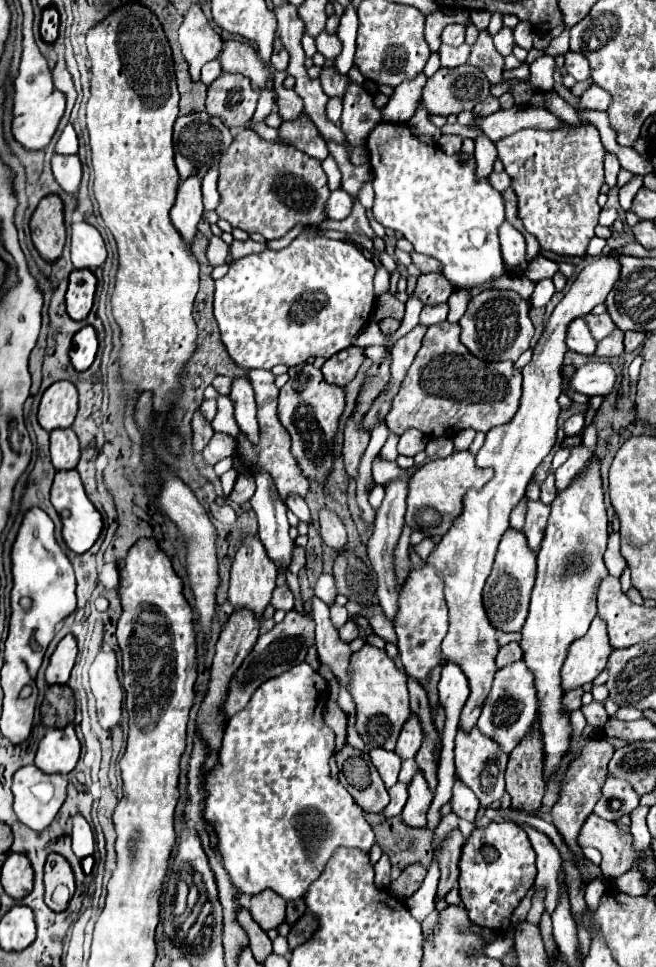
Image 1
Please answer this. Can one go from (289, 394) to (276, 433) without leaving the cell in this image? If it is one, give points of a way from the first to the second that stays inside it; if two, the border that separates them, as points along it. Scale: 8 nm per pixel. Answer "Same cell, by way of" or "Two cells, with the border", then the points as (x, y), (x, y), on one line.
Two cells, with the border (279, 390), (277, 409), (280, 422), (291, 436), (291, 451), (294, 458), (298, 461), (299, 467), (302, 469), (307, 481), (310, 481)

